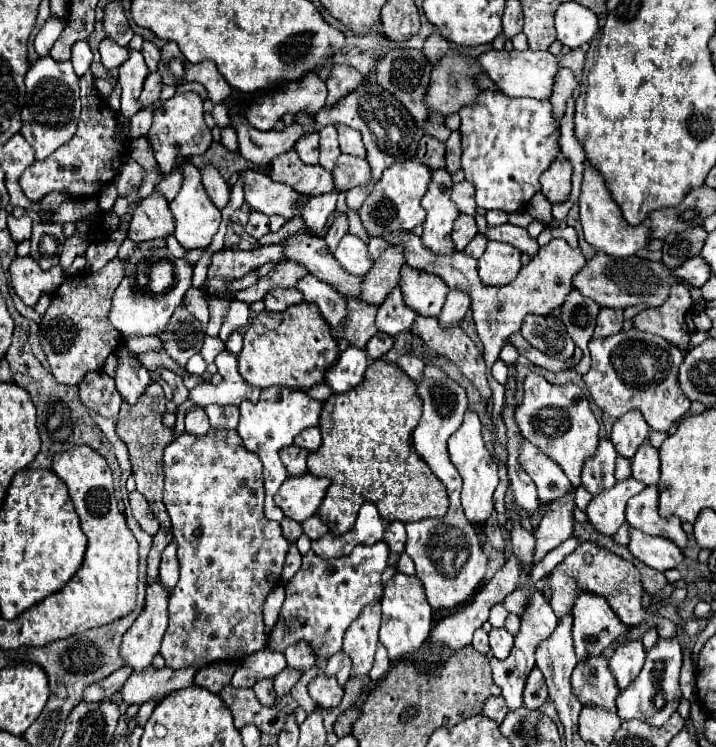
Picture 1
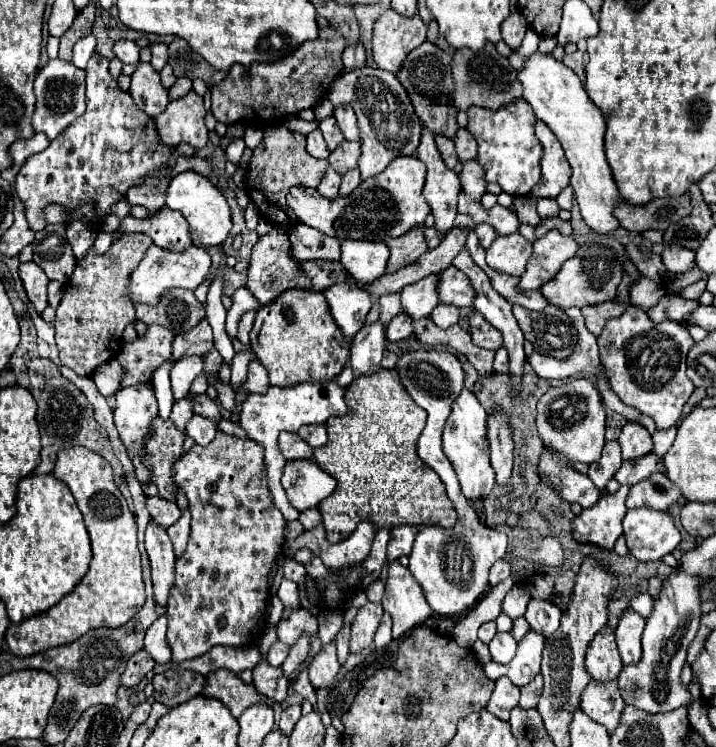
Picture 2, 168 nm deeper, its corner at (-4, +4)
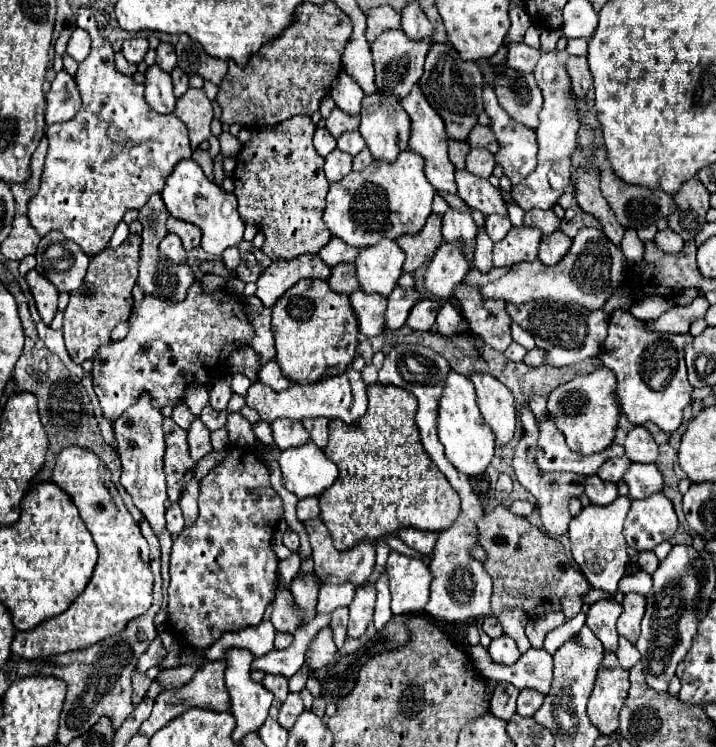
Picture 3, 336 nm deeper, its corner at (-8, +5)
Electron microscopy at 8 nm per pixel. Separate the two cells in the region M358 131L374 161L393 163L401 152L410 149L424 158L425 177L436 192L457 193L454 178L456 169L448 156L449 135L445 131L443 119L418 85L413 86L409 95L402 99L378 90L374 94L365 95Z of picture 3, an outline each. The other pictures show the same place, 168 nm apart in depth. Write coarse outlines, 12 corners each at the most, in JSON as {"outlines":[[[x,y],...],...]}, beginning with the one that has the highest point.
{"outlines":[[[418,85],[402,98],[408,149],[436,192],[457,193],[443,119]],[[364,96],[358,131],[374,161],[408,149],[401,98]]]}

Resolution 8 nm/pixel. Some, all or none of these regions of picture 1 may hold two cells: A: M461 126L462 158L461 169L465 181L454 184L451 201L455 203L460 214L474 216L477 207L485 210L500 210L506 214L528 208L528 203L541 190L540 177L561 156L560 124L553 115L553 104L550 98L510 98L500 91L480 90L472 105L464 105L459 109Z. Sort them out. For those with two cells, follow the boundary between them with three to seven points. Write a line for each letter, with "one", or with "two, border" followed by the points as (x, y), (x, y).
A: two, border (465, 180), (473, 186), (475, 202), (478, 205)

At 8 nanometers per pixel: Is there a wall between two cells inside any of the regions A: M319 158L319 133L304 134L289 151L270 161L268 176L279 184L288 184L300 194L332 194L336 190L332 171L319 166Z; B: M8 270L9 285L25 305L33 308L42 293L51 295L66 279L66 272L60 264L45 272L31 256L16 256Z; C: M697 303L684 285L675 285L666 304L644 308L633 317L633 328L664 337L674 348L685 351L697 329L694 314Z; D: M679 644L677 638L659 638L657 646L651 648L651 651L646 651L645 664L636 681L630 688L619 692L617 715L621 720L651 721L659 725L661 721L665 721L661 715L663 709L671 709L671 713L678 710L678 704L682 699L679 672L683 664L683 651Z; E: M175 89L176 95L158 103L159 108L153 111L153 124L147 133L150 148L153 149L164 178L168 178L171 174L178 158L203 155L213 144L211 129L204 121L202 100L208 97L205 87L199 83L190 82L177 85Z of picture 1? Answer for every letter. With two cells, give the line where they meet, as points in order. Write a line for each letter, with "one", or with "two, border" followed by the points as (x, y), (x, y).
A: two, border (291, 148), (307, 164), (317, 164)
B: one
C: one
D: one
E: two, border (176, 94), (184, 91), (194, 91), (202, 99)

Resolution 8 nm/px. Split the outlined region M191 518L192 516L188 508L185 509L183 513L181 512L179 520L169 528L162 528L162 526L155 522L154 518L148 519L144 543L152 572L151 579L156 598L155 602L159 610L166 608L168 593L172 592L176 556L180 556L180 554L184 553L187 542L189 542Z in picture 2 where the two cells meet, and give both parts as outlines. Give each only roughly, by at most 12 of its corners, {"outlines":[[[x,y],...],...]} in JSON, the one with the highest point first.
{"outlines":[[[189,508],[166,528],[176,556],[189,542]],[[166,528],[144,537],[156,606],[166,608],[176,554]]]}

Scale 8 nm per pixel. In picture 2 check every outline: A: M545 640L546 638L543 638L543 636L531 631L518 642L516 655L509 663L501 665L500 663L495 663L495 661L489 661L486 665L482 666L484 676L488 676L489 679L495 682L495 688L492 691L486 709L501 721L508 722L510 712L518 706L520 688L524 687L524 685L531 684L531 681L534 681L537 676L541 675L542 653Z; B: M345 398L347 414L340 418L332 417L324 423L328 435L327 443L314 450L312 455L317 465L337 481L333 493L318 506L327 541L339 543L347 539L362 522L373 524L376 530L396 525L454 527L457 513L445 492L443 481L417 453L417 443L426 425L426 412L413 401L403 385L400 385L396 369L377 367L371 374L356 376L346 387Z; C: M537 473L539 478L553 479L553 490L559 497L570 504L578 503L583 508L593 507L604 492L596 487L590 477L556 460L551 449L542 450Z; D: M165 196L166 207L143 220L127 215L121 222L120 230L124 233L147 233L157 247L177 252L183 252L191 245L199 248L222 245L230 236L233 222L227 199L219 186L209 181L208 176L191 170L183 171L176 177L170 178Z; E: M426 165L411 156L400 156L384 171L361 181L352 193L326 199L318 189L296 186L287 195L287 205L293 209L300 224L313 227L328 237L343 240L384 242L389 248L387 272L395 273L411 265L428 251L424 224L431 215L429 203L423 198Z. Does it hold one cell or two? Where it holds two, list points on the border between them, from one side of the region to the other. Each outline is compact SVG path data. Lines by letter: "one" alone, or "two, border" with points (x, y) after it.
A: two, border (494, 680), (499, 676), (505, 675), (520, 687)
B: one
C: one
D: two, border (165, 207), (177, 211), (185, 219), (193, 244)
E: two, border (423, 226), (413, 226), (399, 236), (388, 236), (384, 241)

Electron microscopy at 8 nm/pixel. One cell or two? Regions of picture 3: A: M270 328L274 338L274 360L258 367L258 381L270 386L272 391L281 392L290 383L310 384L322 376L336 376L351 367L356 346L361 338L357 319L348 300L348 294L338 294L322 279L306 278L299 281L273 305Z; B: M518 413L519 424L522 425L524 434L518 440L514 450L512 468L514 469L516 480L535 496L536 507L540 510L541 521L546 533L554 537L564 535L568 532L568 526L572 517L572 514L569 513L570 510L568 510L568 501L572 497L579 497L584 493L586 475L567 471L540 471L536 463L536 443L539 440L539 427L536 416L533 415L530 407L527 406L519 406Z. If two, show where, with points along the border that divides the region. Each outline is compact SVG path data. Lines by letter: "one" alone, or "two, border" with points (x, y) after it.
A: two, border (274, 359), (280, 368), (280, 372), (290, 382)
B: one

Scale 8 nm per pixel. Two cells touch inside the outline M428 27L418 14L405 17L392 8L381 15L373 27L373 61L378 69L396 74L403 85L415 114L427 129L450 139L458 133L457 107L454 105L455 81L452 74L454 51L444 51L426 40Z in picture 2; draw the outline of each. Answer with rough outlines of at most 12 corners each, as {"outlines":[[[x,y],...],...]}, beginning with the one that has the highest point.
{"outlines":[[[392,8],[373,27],[373,61],[396,74],[426,41],[418,14]],[[426,40],[397,79],[436,135],[459,130],[454,51]]]}

